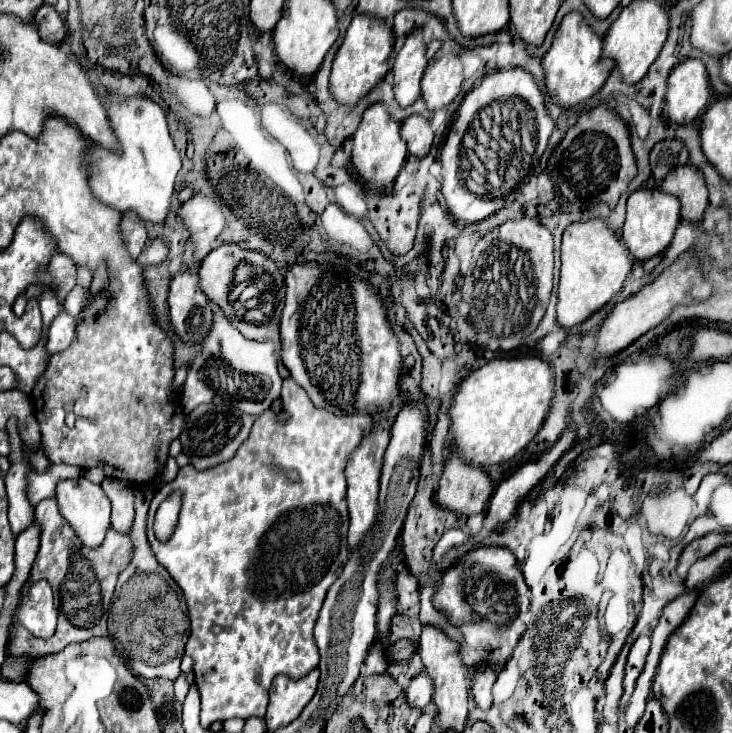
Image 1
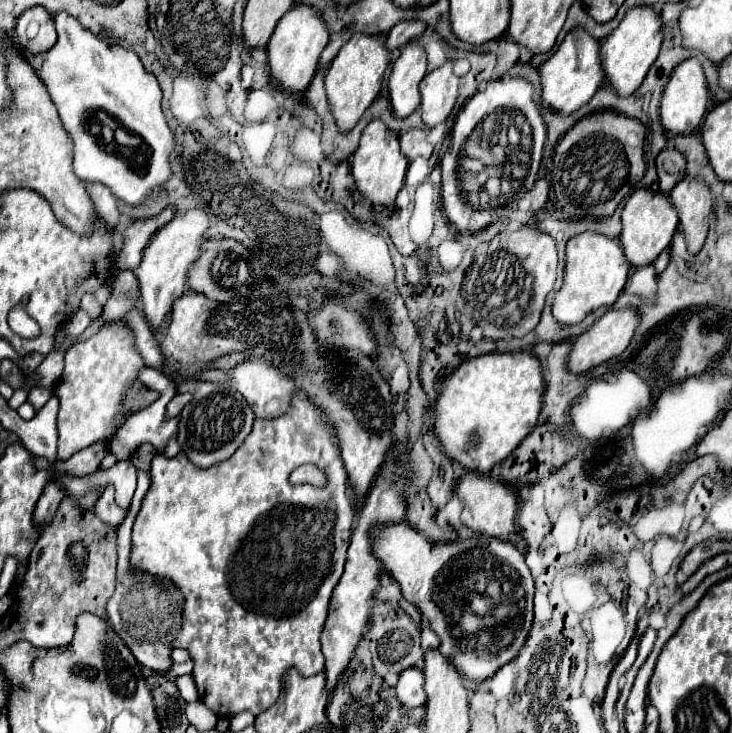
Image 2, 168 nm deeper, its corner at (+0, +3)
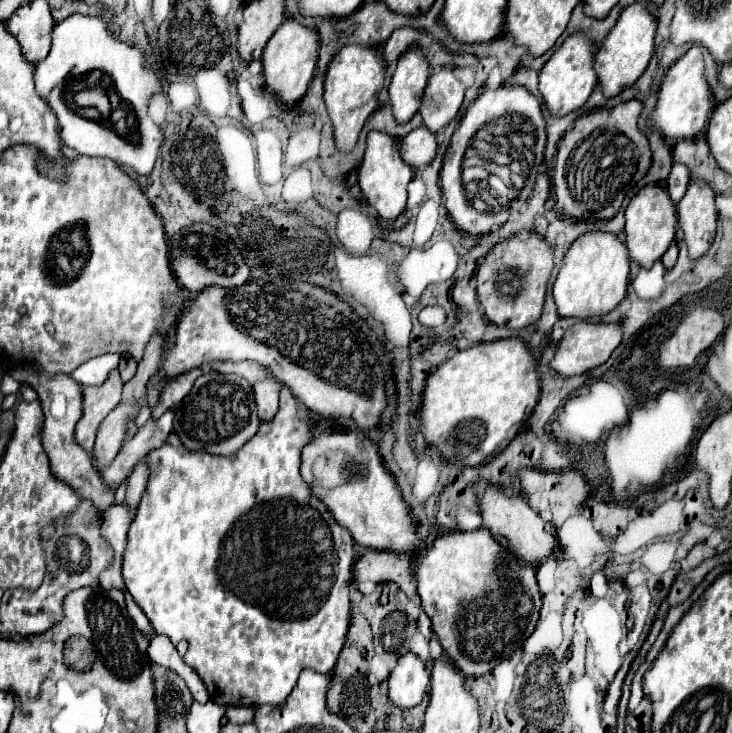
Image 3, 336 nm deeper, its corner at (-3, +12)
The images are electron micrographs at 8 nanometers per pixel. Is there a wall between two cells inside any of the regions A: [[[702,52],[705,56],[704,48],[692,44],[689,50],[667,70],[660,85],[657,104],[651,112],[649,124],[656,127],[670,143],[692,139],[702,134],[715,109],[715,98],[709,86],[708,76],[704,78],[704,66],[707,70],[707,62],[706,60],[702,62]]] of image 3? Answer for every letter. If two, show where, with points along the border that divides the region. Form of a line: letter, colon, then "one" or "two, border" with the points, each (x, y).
A: one

